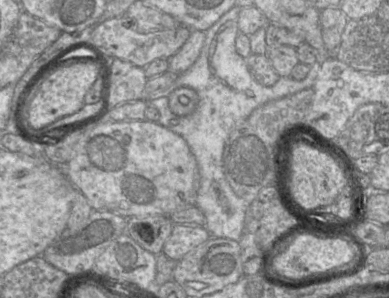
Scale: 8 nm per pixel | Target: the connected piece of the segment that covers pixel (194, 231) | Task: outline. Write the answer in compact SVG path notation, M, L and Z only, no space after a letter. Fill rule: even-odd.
M174 224L162 252L170 259L179 261L210 238L211 236L205 227Z

